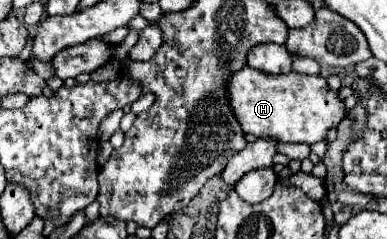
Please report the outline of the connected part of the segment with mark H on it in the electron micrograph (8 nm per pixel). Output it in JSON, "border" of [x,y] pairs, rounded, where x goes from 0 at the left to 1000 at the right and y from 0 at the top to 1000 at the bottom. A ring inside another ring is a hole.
{"border":[[[630,280],[589,339],[589,397],[636,565],[708,582],[713,598],[811,607],[842,590],[842,556],[858,531],[873,531],[873,515],[899,481],[889,414],[873,381],[858,381],[848,339],[827,314],[749,297],[744,314],[693,322]]]}

